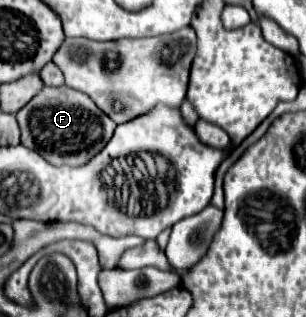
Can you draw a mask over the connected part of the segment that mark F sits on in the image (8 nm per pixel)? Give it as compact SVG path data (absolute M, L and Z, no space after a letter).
M66 85L44 87L16 113L16 119L22 129L22 143L32 145L54 165L82 165L110 141L116 129L116 123L88 95Z

